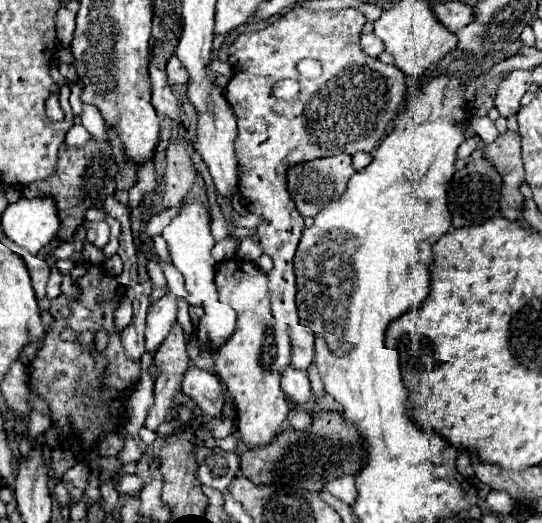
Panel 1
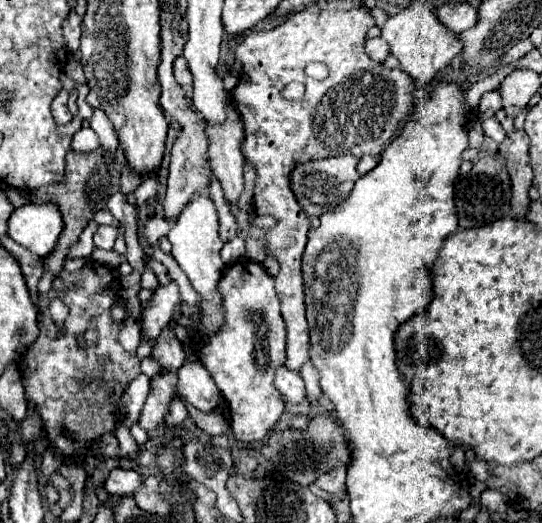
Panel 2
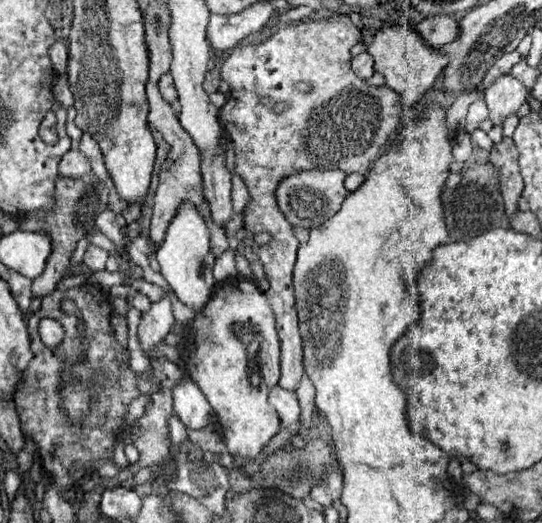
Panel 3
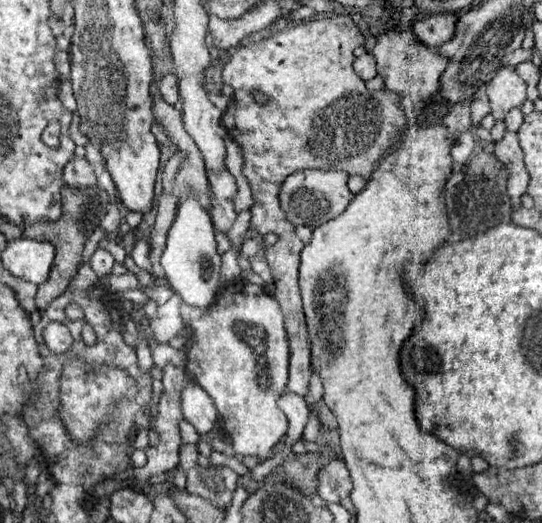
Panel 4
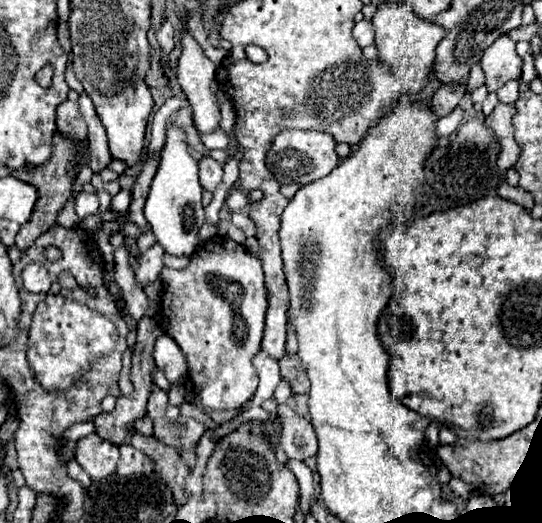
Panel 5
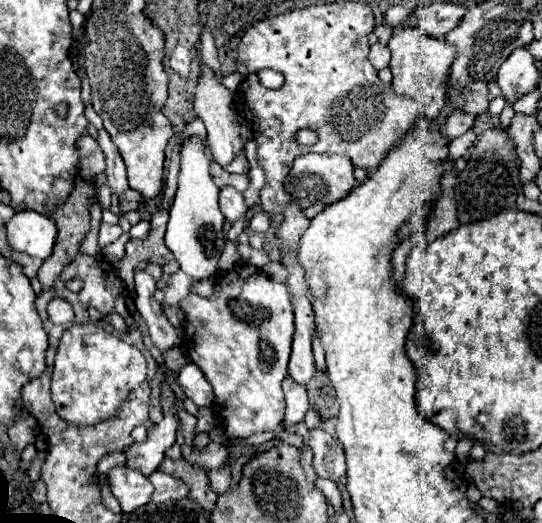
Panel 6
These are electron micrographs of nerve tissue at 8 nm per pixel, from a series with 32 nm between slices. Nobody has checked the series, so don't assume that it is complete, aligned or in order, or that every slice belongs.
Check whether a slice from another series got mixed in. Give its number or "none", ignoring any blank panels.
none

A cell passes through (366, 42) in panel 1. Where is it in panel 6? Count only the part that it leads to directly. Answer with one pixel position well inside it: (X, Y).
(380, 56)

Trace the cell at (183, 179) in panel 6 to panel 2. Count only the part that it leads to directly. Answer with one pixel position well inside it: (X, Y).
(196, 245)

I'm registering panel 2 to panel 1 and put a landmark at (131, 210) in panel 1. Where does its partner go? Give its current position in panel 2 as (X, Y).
(138, 212)

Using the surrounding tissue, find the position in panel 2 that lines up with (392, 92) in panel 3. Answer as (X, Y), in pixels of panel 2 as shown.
(405, 78)

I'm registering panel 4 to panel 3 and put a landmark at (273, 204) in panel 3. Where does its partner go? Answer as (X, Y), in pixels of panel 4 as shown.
(277, 206)

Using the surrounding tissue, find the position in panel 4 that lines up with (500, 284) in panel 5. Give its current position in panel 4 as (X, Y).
(522, 308)

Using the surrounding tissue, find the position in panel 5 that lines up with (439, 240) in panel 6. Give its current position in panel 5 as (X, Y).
(418, 222)

